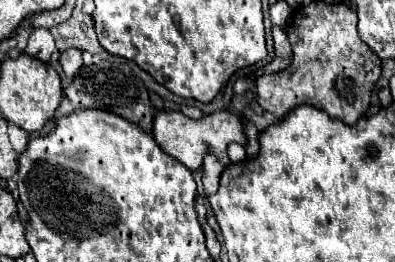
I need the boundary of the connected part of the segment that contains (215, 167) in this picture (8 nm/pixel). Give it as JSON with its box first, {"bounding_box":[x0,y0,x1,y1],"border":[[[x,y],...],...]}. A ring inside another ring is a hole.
{"bounding_box":[203,150,223,196],"border":[[[209,150],[209,154],[205,156],[205,162],[203,162],[203,186],[205,186],[205,194],[211,196],[217,192],[219,188],[219,178],[221,178],[221,168],[223,164],[217,160],[217,154],[213,150]]]}

